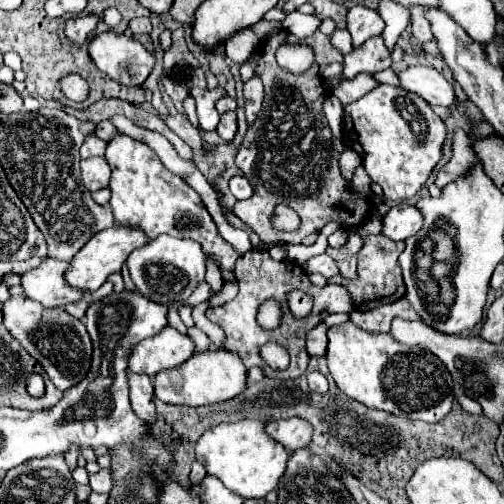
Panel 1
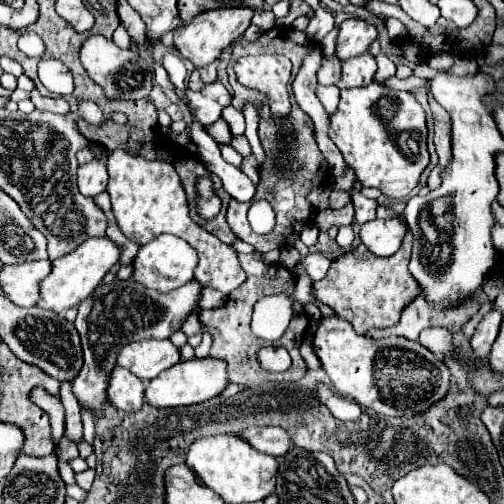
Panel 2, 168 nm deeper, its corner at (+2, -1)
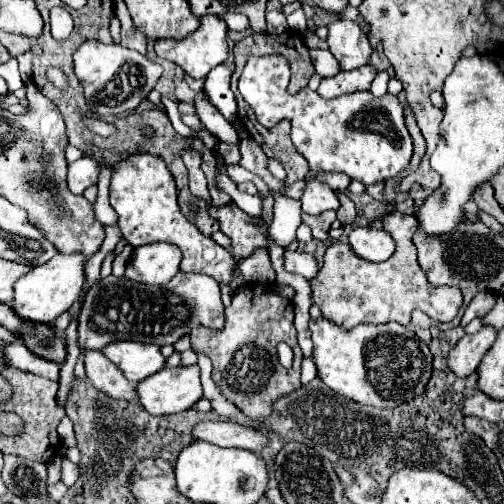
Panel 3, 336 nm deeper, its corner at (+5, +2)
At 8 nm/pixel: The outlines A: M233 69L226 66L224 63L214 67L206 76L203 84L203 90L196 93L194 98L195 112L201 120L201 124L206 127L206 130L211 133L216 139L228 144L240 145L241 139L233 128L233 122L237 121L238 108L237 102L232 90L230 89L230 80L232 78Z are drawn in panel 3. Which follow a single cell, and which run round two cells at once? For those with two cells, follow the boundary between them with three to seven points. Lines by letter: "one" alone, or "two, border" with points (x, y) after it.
A: two, border (203, 90), (206, 98), (232, 123)

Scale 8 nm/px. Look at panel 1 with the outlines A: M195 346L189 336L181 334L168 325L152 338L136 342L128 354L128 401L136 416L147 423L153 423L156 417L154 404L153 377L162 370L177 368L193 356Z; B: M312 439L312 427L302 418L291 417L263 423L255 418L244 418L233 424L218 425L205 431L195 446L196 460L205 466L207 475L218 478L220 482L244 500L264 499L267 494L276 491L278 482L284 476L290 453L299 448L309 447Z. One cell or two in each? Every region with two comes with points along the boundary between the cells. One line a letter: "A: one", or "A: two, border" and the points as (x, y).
A: two, border (128, 369), (130, 368), (137, 373), (146, 373), (152, 378)
B: two, border (264, 423), (263, 430), (289, 453)

